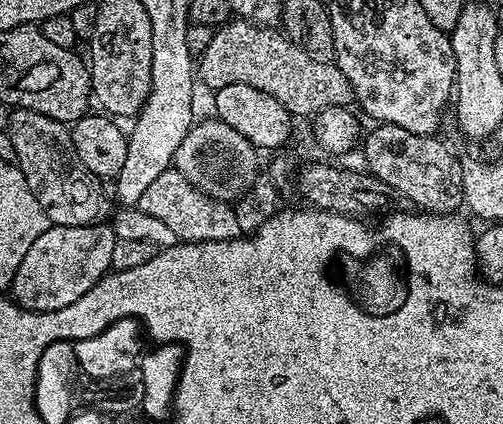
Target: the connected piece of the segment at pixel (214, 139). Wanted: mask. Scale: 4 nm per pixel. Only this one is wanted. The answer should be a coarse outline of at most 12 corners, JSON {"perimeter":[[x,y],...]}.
{"perimeter":[[217,118],[192,123],[173,168],[206,196],[252,191],[260,153]]}

